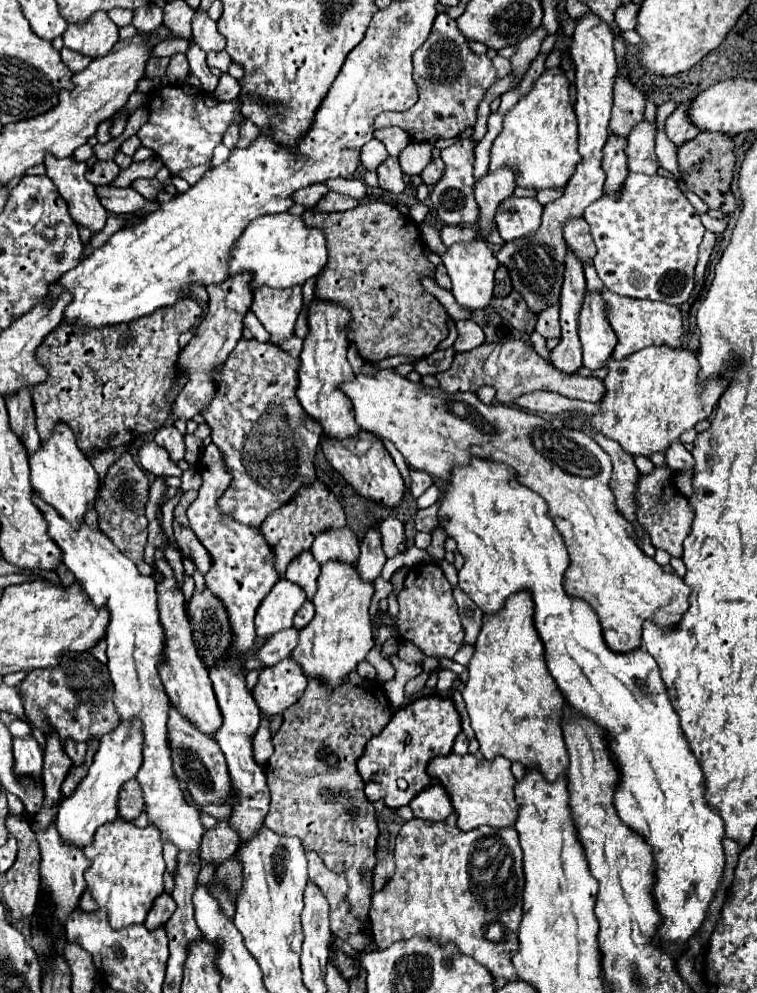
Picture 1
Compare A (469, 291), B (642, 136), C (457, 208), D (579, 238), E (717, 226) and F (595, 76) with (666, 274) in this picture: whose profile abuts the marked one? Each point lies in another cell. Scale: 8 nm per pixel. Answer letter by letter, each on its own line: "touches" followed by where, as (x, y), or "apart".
A: apart
B: touches (642, 172)
C: apart
D: touches (591, 236)
E: touches (701, 222)
F: touches (592, 203)

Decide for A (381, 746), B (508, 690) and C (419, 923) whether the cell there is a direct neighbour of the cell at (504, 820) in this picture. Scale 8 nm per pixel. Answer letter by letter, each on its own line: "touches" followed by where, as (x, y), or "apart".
A: touches (429, 762)
B: touches (496, 756)
C: touches (478, 826)

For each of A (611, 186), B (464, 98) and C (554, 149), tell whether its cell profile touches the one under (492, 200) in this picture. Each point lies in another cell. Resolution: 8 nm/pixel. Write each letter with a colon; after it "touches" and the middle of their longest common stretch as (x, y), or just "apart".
A: apart
B: apart
C: touches (510, 171)

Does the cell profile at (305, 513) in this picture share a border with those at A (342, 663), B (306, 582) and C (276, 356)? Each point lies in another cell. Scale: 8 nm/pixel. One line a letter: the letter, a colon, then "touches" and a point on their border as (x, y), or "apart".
A: apart
B: touches (293, 559)
C: touches (288, 502)

